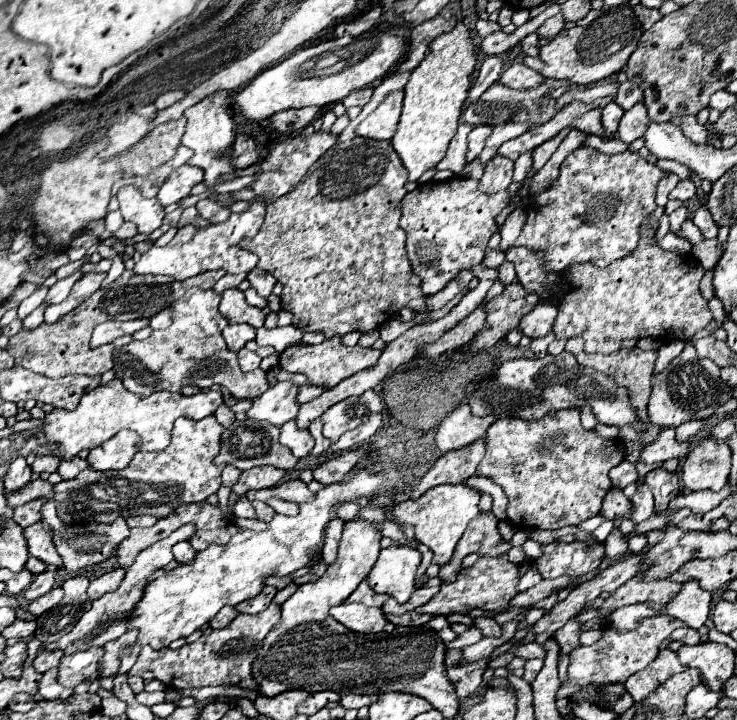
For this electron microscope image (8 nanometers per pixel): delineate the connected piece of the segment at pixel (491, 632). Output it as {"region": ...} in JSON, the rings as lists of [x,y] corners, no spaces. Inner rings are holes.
{"region":[[[480,616],[480,618],[474,618],[472,620],[472,626],[478,628],[482,632],[482,636],[494,636],[498,638],[502,634],[502,628],[498,626],[498,622],[494,622],[492,618],[488,616]]]}

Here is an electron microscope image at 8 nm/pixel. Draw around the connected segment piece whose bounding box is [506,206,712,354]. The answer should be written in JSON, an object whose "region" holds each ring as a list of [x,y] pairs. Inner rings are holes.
{"region":[[[657,207],[644,221],[638,248],[632,252],[632,256],[626,256],[624,260],[614,260],[606,268],[598,268],[594,264],[572,264],[564,272],[548,272],[544,268],[544,254],[536,250],[528,250],[522,246],[514,246],[506,252],[506,260],[516,266],[516,276],[520,284],[530,292],[538,294],[540,302],[552,302],[558,308],[558,316],[552,324],[552,330],[556,338],[572,338],[580,336],[584,340],[584,348],[588,354],[612,354],[620,350],[622,342],[628,338],[658,338],[658,340],[692,340],[696,330],[708,326],[710,310],[706,298],[700,294],[698,284],[704,276],[704,268],[698,260],[694,260],[690,254],[676,254],[666,252],[660,248],[656,239],[659,220],[665,213],[664,208]]]}

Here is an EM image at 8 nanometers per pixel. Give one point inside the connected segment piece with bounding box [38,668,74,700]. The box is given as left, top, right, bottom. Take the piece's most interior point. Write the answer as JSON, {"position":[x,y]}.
{"position":[49,688]}

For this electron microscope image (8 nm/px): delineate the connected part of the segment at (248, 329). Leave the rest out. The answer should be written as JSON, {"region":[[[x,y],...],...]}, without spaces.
{"region":[[[228,324],[224,328],[224,340],[226,340],[226,346],[232,350],[232,352],[238,352],[244,348],[246,342],[254,340],[256,338],[256,330],[248,324]]]}

